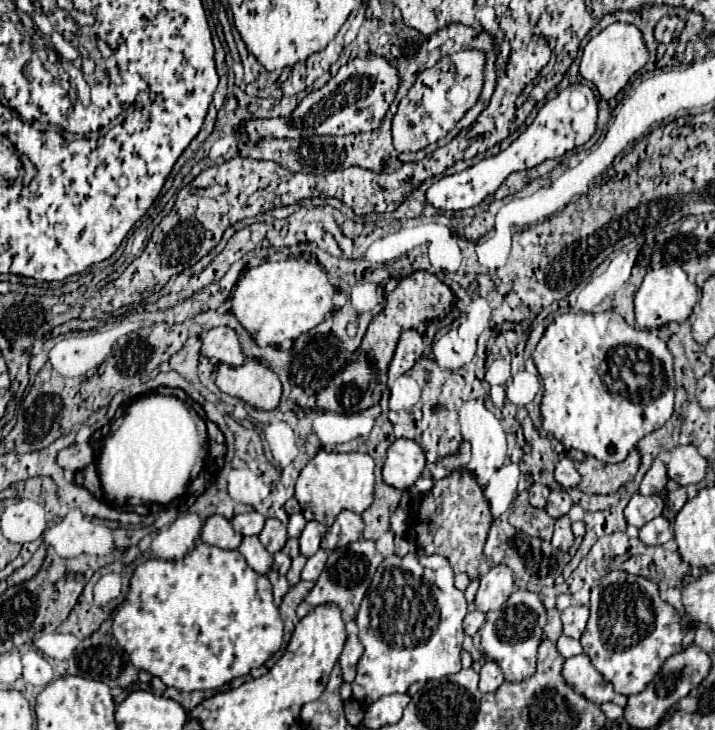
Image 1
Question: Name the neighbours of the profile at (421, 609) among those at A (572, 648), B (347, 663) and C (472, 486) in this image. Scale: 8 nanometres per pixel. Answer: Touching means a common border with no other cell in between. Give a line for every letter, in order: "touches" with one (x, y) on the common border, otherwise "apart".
A: apart
B: touches (359, 658)
C: touches (440, 556)

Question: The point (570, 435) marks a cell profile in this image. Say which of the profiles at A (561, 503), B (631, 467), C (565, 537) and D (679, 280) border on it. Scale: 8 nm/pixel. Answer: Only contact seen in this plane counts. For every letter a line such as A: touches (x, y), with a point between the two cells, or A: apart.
A: apart
B: touches (609, 462)
C: apart
D: touches (648, 329)

